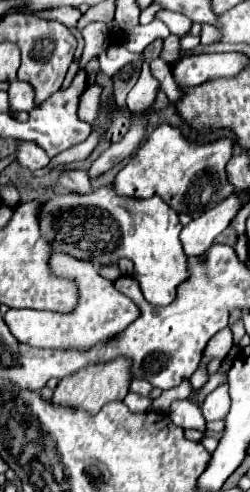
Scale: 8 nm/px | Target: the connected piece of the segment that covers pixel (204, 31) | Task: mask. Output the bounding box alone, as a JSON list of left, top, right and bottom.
[201,23,217,45]

